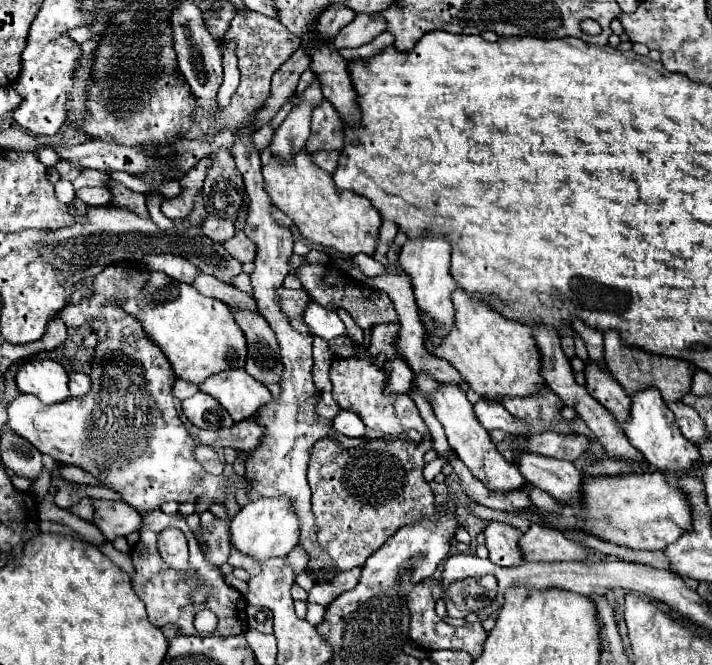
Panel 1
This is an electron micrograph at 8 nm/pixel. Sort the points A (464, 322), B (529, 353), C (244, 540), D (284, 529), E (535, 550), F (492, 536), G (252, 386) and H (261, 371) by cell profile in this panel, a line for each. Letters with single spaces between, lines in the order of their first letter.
A B
C D
E
F
G
H

